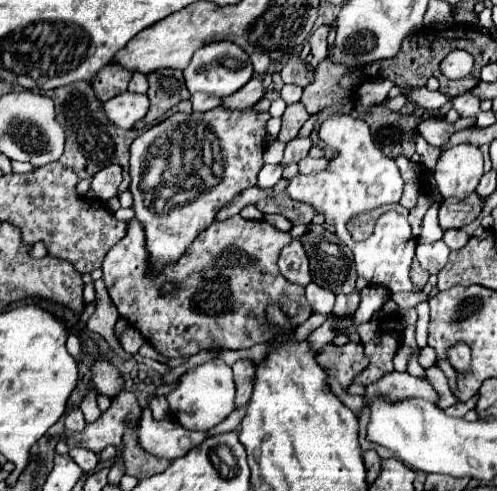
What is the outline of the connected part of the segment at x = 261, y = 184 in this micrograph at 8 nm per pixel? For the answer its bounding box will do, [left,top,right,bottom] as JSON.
[258,165,282,189]

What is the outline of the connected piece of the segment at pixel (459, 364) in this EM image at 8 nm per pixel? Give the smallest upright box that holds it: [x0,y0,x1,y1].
[448,343,470,373]

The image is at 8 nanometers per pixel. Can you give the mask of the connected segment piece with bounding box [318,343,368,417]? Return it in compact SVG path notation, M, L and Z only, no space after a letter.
M346 343L344 347L326 345L318 353L318 363L326 367L330 375L330 387L336 393L336 397L354 411L356 417L360 417L360 411L364 409L364 399L358 395L350 395L348 387L352 385L354 377L362 373L362 369L368 367L368 357L364 365L364 347L362 343Z

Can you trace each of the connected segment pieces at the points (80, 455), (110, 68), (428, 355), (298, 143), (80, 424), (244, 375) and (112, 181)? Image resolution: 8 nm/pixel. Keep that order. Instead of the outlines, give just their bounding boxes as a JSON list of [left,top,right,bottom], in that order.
[[70,447,98,471],[90,65,132,103],[418,345,436,369],[282,137,312,165],[64,407,86,433],[234,361,254,409],[92,165,122,201]]

